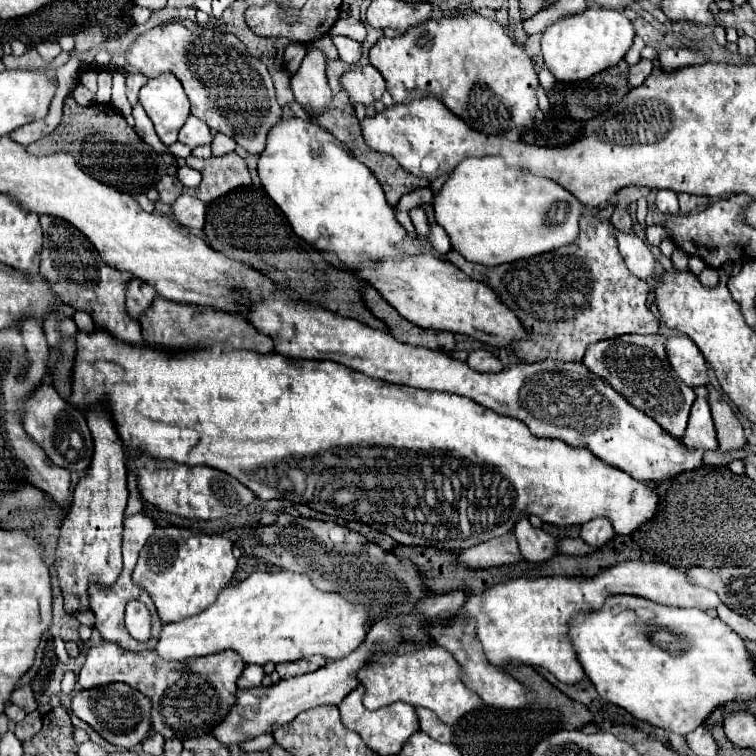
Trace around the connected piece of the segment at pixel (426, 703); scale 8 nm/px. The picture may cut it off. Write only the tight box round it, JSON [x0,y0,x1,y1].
[357,643,483,725]

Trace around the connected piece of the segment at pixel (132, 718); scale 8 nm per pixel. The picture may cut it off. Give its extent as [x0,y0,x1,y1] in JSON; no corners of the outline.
[71,683,151,749]

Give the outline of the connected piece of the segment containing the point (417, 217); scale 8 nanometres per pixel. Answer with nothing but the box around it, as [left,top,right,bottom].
[409,207,429,241]

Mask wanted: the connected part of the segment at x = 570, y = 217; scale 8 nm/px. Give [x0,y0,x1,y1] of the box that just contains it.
[433,155,583,265]

